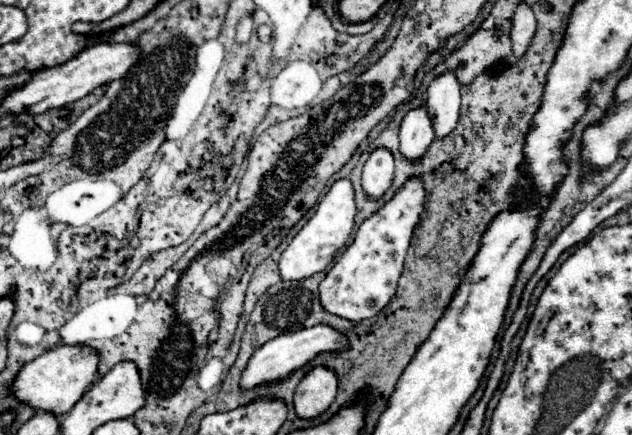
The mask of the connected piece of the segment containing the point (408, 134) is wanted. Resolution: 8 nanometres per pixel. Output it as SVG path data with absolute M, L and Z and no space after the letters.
M426 106L410 110L400 124L400 152L406 158L420 158L434 140L434 128Z

